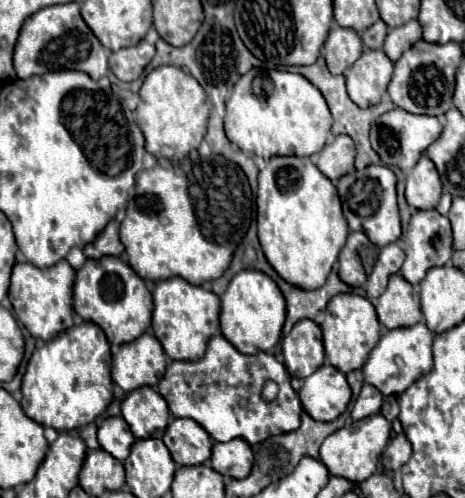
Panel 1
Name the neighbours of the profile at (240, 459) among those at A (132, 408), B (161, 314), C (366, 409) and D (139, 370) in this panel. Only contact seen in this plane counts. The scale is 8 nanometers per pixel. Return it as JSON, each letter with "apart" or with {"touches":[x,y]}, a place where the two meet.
{"A":"apart","B":"apart","C":"apart","D":"apart"}

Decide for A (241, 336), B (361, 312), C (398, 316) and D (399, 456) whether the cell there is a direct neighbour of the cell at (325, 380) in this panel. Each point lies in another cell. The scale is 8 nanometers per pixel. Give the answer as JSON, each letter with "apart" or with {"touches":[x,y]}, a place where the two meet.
{"A":"apart","B":{"touches":[335,367]},"C":"apart","D":"apart"}

